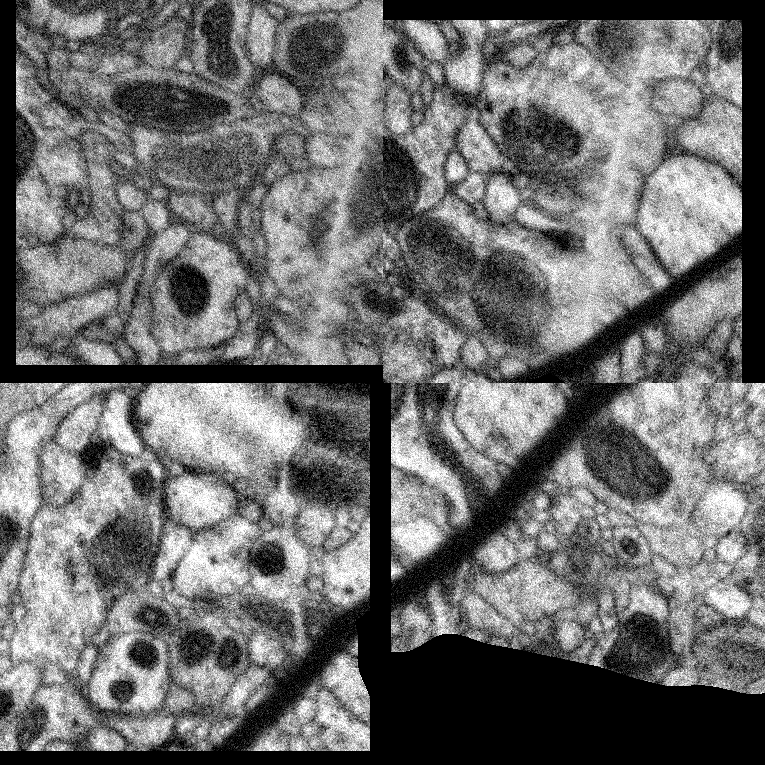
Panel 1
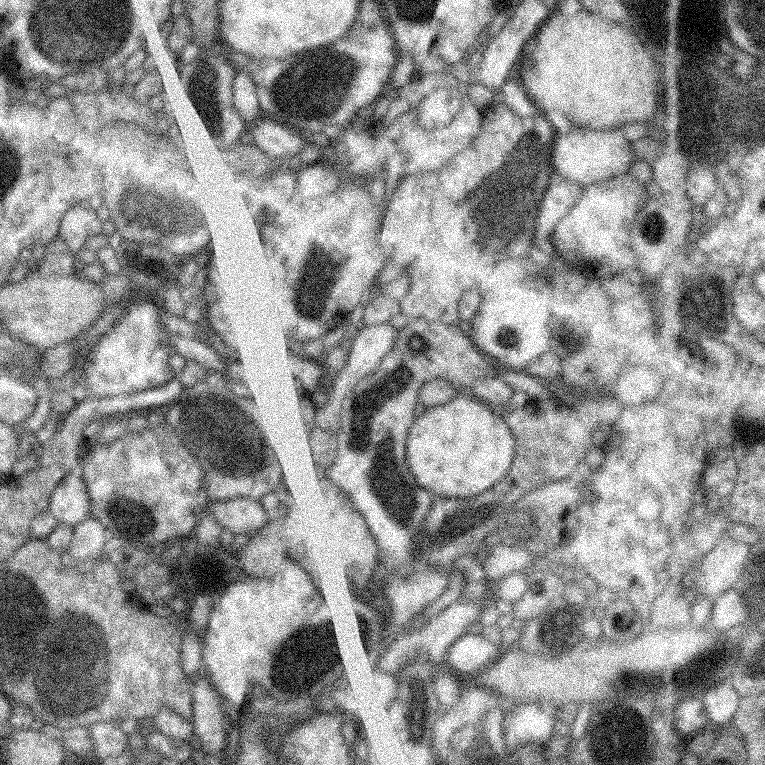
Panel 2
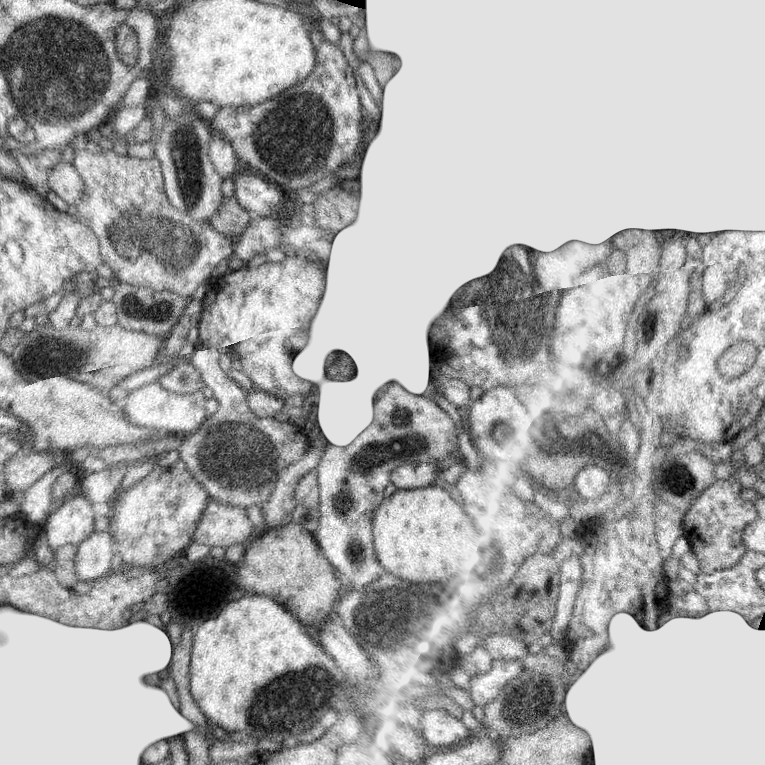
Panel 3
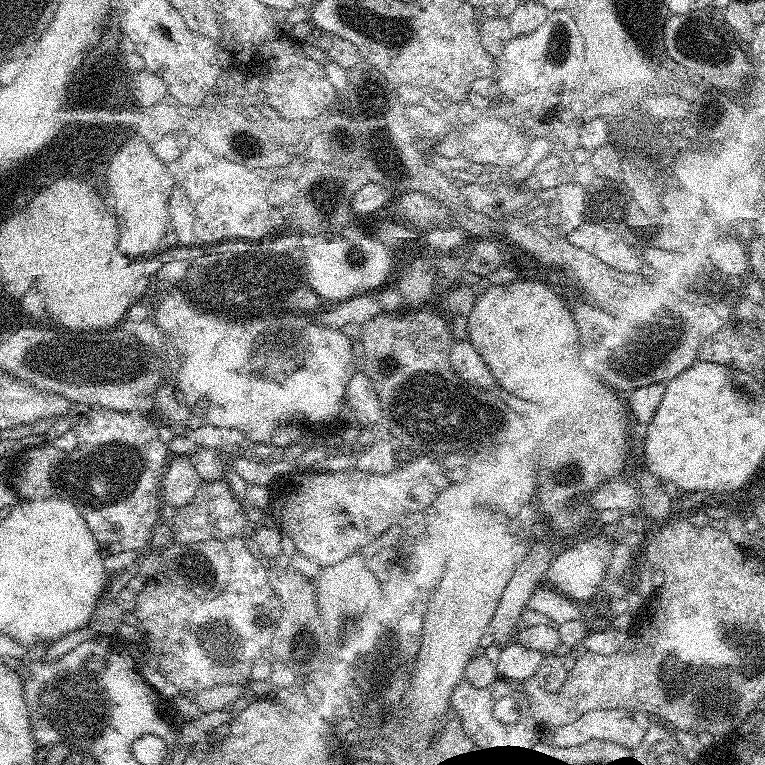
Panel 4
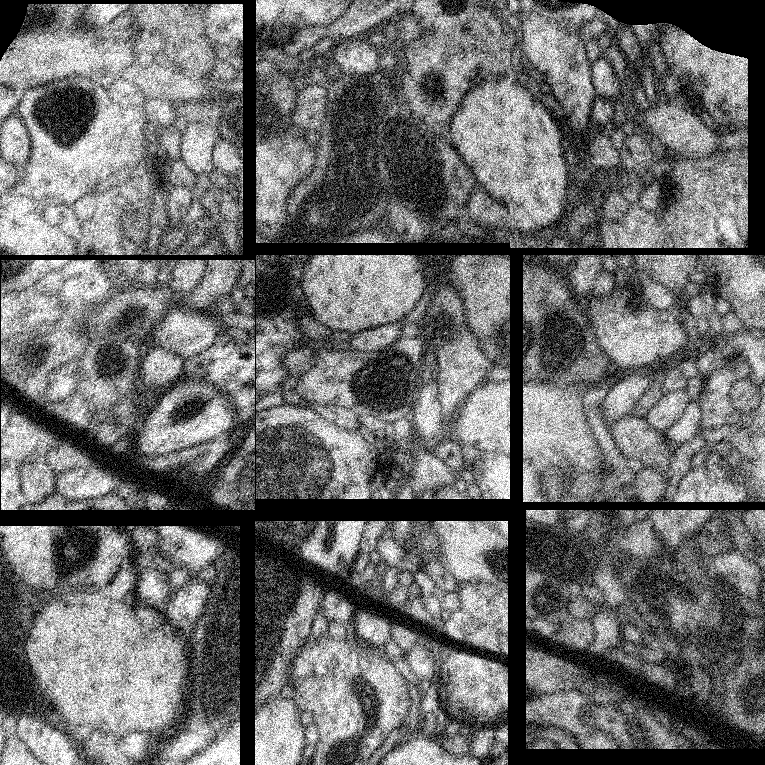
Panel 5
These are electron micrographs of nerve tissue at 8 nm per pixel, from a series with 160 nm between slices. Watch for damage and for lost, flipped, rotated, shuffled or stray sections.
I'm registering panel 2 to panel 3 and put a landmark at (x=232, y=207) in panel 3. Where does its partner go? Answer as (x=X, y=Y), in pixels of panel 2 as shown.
(x=260, y=154)

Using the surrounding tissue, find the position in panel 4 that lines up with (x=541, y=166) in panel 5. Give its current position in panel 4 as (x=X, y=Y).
(x=716, y=454)

